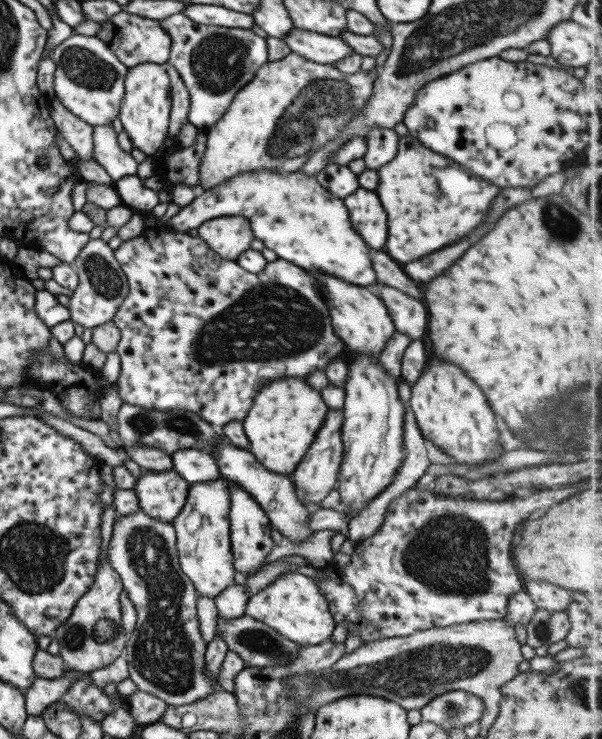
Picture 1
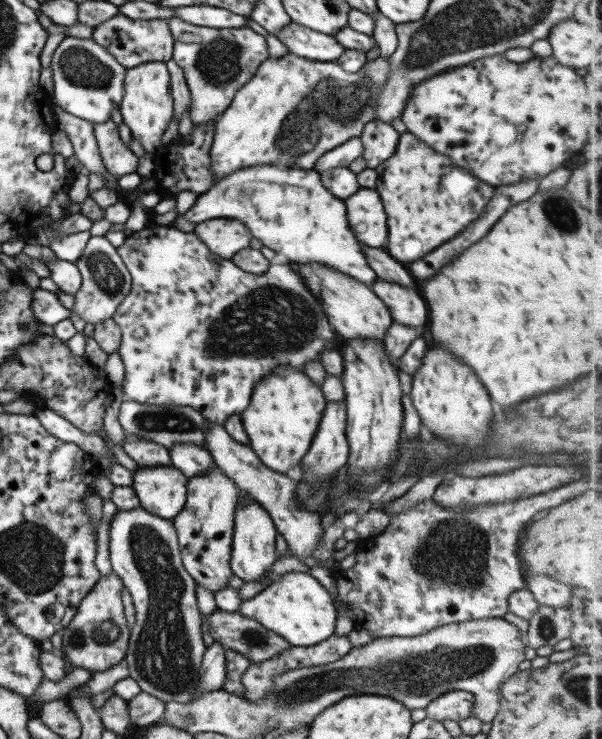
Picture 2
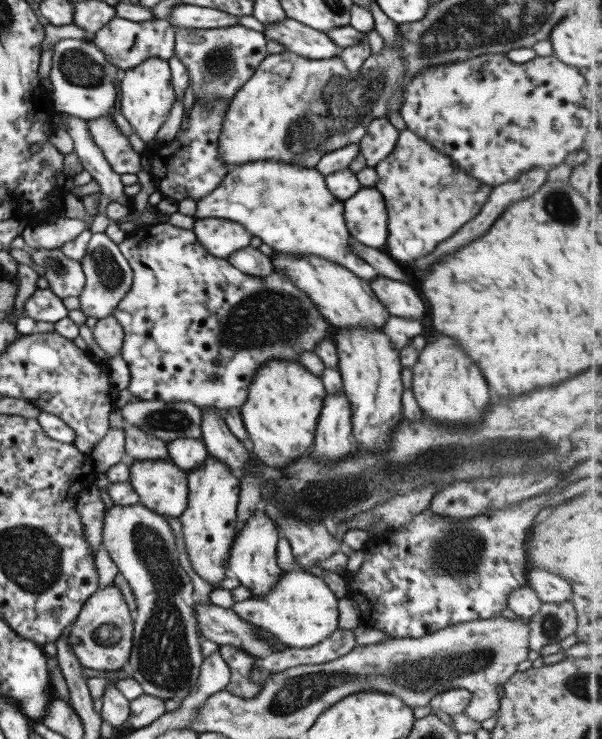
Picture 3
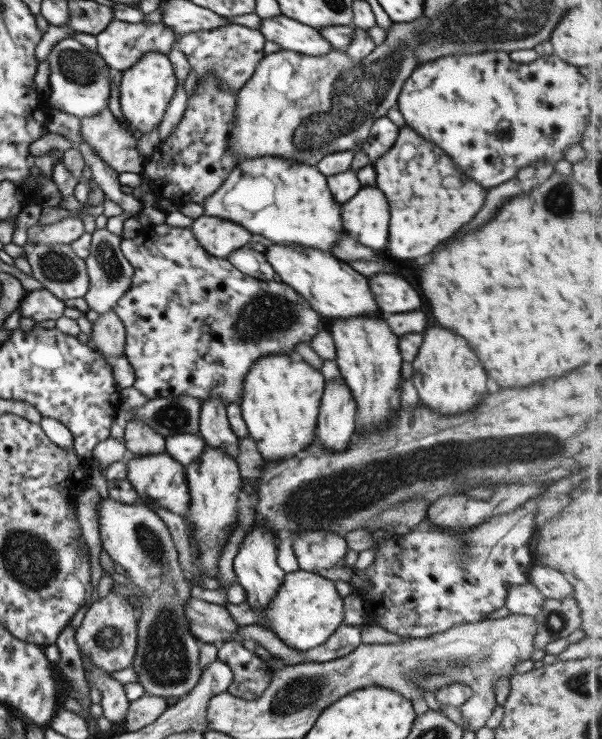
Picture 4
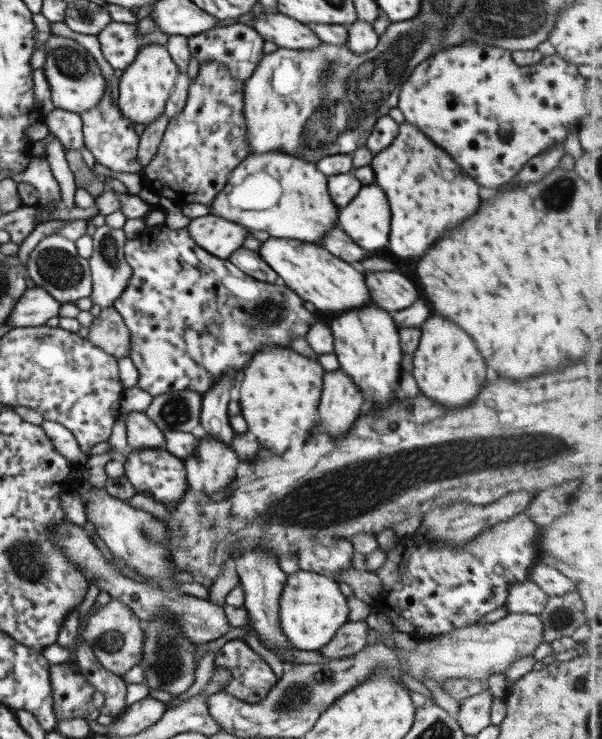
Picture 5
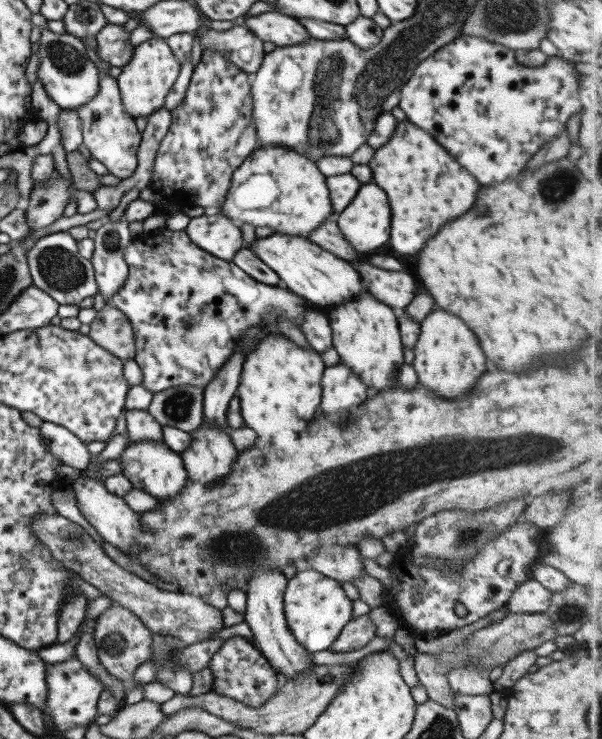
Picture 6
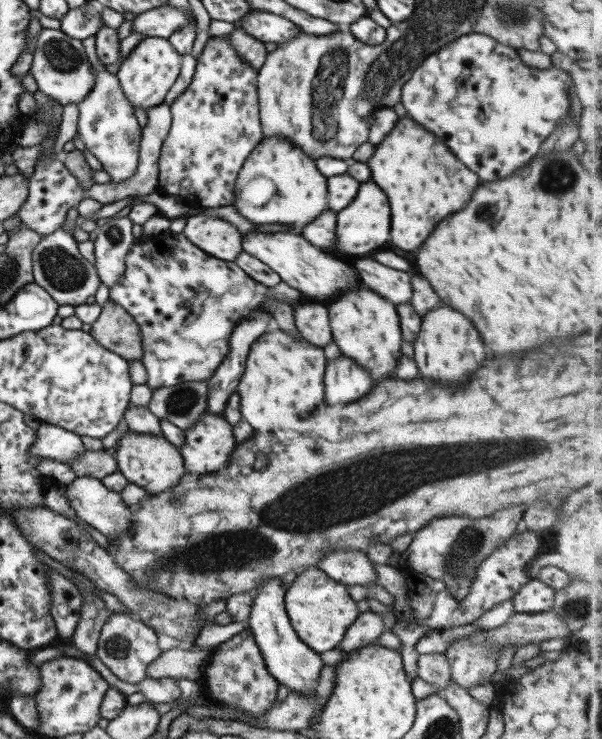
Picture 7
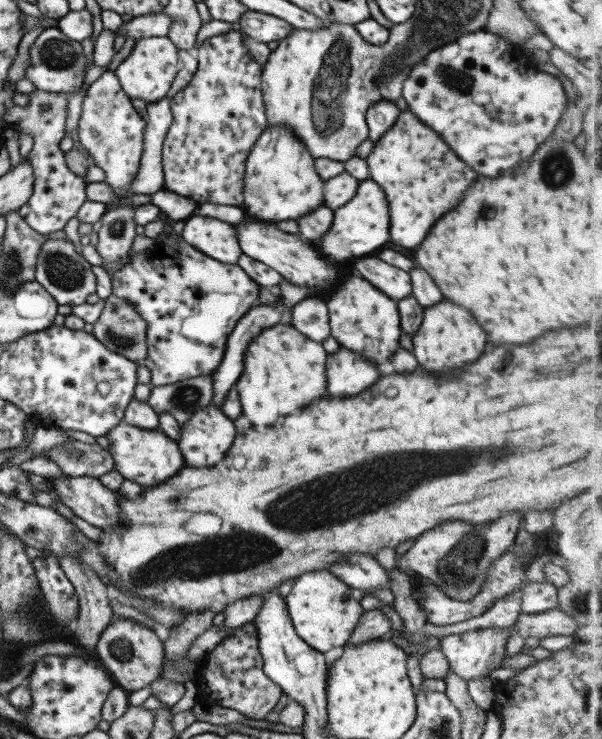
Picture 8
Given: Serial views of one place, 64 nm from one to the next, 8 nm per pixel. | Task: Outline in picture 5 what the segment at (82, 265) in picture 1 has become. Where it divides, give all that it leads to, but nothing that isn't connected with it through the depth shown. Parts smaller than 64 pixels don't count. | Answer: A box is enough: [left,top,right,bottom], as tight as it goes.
[87,225,131,309]

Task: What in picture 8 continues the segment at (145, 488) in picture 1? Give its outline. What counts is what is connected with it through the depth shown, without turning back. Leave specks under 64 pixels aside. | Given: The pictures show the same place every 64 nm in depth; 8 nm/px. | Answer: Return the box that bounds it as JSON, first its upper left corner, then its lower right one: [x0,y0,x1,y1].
[105,422,184,486]

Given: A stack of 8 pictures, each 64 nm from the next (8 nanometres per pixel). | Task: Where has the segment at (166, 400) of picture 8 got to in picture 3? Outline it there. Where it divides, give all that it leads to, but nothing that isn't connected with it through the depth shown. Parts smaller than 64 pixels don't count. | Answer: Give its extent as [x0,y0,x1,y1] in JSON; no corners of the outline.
[120,400,201,443]

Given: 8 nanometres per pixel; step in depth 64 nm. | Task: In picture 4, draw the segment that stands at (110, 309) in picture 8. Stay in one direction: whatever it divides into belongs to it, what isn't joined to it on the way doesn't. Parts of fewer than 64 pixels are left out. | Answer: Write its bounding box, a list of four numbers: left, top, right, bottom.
[91,310,125,359]

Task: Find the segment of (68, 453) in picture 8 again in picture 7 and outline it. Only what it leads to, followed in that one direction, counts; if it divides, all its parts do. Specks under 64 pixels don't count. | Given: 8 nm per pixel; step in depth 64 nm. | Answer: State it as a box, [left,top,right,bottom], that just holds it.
[68,449,117,480]

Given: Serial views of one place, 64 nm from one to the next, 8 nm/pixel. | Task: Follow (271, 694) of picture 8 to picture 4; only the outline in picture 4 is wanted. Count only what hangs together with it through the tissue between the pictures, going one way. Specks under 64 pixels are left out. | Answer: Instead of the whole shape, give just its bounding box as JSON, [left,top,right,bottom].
[216,640,270,700]

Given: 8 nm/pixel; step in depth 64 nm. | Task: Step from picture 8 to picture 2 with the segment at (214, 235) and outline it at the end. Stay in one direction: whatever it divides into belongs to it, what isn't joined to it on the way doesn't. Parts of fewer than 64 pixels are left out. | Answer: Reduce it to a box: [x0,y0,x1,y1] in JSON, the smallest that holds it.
[193,219,251,260]

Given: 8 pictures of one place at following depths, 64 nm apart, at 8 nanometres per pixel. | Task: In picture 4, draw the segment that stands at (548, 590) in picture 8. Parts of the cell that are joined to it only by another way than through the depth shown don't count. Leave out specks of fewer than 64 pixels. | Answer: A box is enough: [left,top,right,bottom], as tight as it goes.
[505,582,544,617]

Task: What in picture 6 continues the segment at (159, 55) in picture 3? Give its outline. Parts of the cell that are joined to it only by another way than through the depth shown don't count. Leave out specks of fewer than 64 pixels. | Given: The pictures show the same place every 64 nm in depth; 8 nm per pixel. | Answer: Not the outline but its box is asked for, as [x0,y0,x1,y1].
[94,24,134,70]

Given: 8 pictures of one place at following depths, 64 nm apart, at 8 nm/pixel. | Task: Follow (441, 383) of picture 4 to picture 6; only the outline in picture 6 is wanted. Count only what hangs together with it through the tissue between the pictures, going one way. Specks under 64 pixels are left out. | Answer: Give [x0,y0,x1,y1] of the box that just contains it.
[412,312,485,400]

